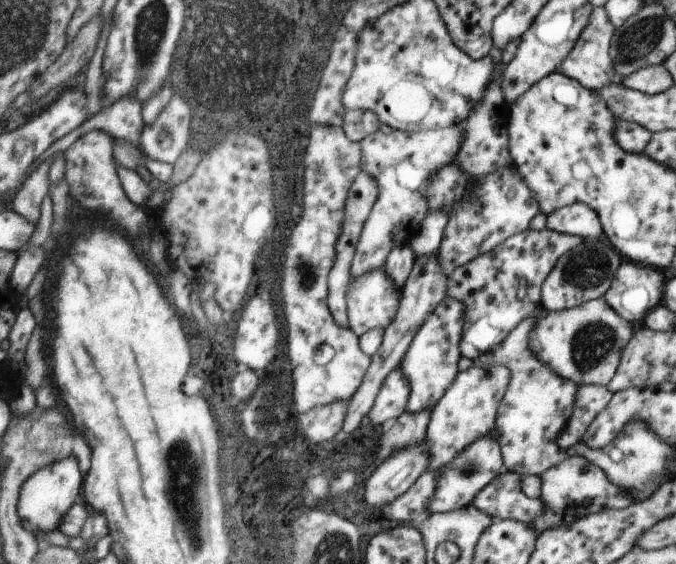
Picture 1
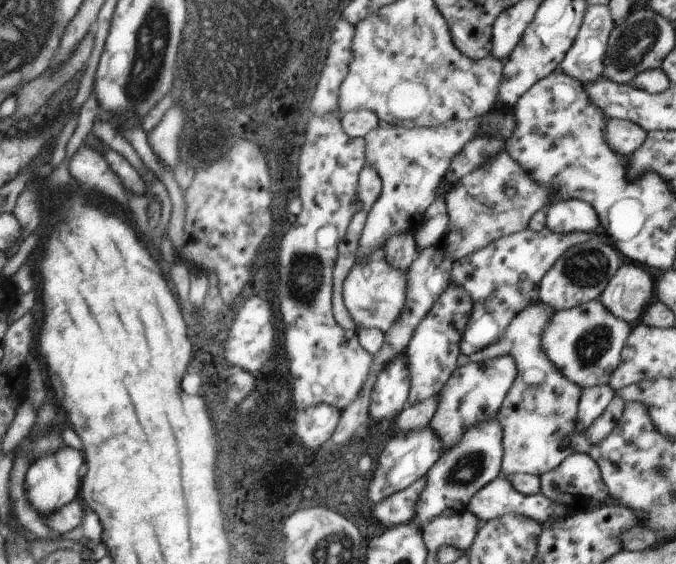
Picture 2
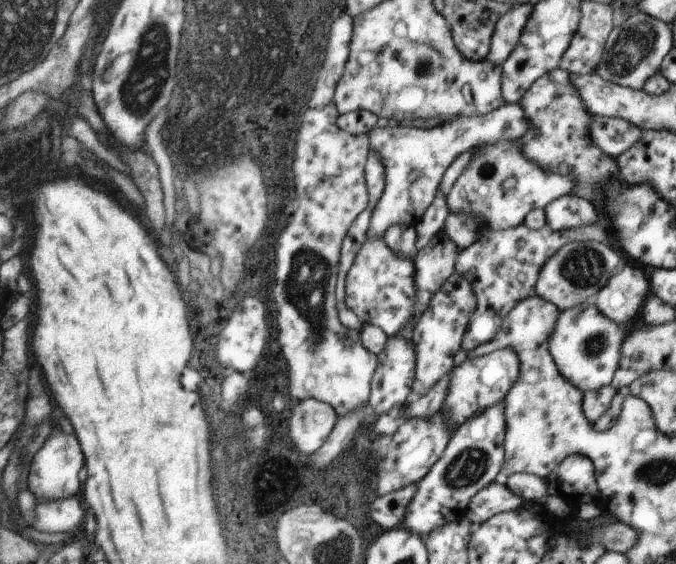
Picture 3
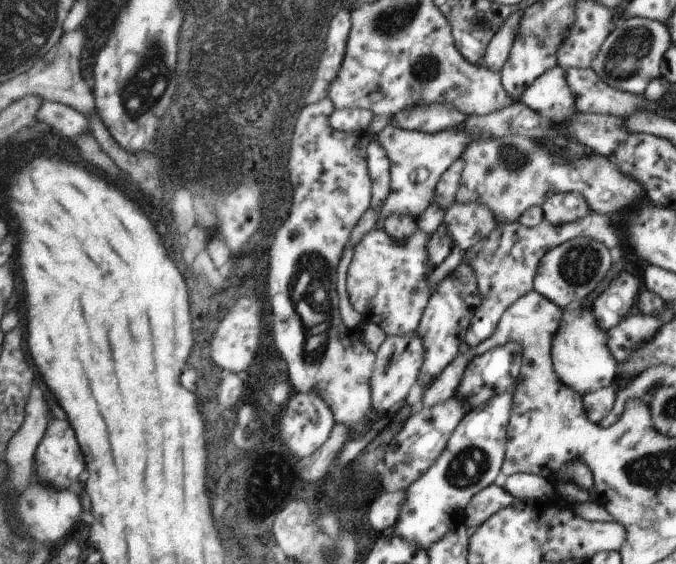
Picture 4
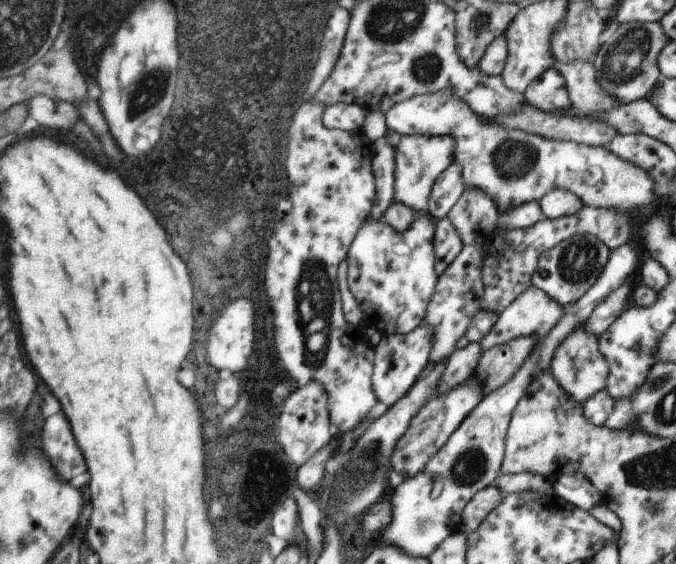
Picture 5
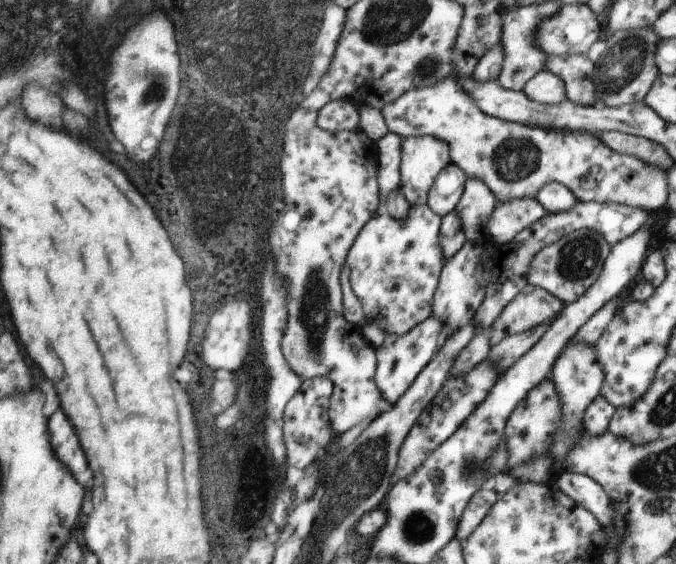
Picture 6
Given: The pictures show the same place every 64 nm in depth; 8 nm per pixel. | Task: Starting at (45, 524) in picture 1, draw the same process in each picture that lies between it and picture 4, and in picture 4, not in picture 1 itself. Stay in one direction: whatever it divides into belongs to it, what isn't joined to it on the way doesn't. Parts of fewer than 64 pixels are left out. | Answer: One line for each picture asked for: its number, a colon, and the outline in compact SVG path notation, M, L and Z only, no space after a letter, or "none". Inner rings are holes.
2: M63 446L57 452L43 454L37 462L31 464L27 476L25 476L25 492L29 502L41 512L41 514L53 514L73 502L79 496L81 488L81 462L85 464L85 458L81 456L79 450L73 446Z
3: M63 428L51 432L49 440L45 442L45 446L37 452L37 456L31 462L31 492L35 492L37 498L45 498L45 500L63 500L69 498L73 494L77 494L81 490L81 464L85 466L85 456L81 450L81 444L77 440L77 436L73 436L71 432L65 432Z
4: M53 420L37 450L37 472L41 472L45 480L53 480L57 488L69 488L85 468L85 454L75 430L65 420Z

